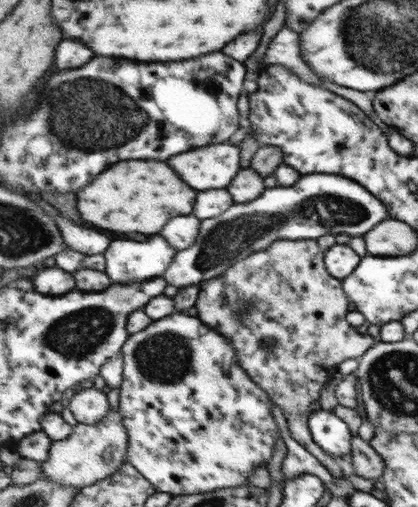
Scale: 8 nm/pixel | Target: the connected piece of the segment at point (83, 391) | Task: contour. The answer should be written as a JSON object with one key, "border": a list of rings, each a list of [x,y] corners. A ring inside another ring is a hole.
{"border":[[[89,384],[75,391],[72,399],[69,400],[68,408],[74,418],[83,424],[97,424],[110,412],[107,394]]]}

